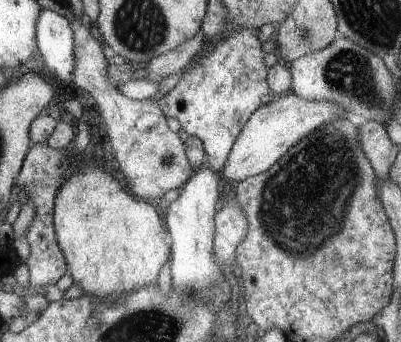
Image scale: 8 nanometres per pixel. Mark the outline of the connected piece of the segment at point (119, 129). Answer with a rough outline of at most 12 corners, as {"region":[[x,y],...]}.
{"region":[[69,21],[71,81],[104,120],[129,192],[160,198],[194,169],[148,99],[107,79],[102,42]]}

